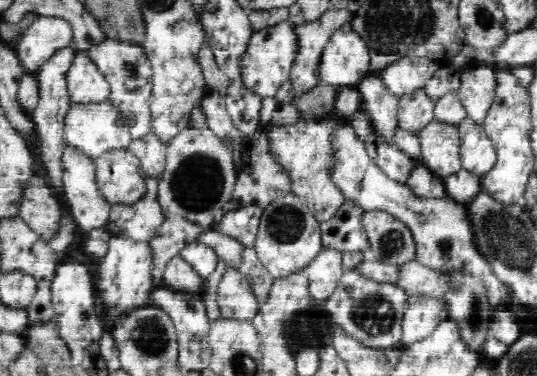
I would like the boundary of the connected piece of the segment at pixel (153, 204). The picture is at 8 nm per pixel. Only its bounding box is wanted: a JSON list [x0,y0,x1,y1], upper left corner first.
[105,174,165,242]

